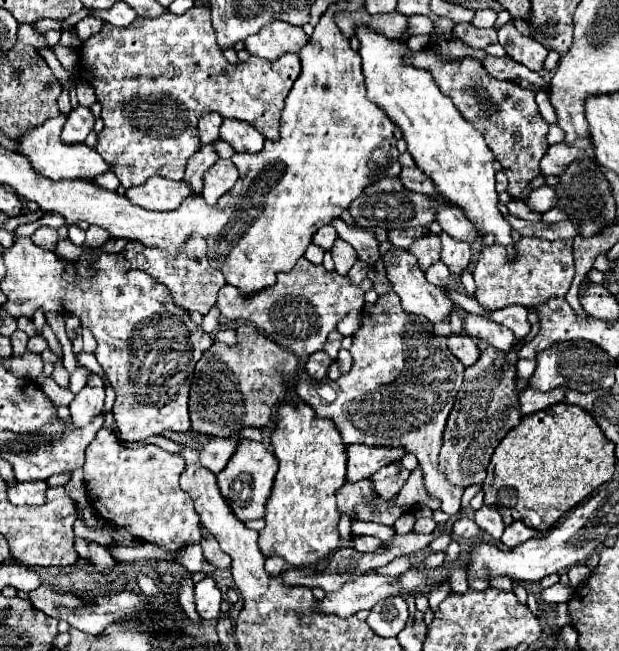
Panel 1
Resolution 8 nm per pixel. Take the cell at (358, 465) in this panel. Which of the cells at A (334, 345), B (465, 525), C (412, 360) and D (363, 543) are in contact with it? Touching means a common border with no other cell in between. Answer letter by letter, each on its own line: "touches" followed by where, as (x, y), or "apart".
A: apart
B: apart
C: touches (379, 446)
D: apart

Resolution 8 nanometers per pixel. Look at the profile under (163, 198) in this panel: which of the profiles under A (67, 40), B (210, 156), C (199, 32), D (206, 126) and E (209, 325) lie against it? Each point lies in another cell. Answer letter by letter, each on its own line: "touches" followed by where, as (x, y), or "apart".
A: apart
B: touches (188, 184)
C: touches (154, 176)
D: apart
E: apart

